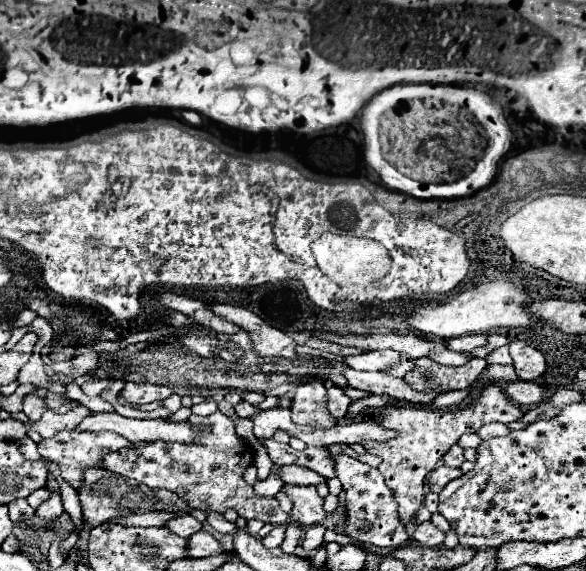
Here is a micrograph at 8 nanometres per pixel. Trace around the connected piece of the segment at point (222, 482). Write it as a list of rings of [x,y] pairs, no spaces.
[[[220,409],[212,415],[200,417],[192,415],[190,425],[194,427],[194,443],[172,443],[172,441],[150,441],[150,443],[138,443],[130,449],[114,451],[104,455],[102,467],[110,469],[118,475],[132,477],[152,489],[170,489],[178,495],[182,495],[190,509],[204,509],[204,511],[216,511],[226,513],[228,509],[234,509],[244,519],[258,519],[262,523],[270,525],[288,525],[290,521],[296,521],[300,527],[316,525],[326,517],[326,511],[322,509],[322,497],[318,495],[314,485],[298,485],[296,489],[296,509],[290,513],[284,513],[274,497],[260,497],[256,495],[254,487],[244,481],[244,471],[248,465],[254,463],[254,455],[244,439],[236,435],[234,421],[224,415]]]

